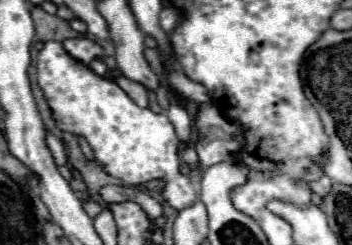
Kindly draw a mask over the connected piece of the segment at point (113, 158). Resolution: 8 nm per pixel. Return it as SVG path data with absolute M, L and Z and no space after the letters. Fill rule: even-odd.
M47 41L37 55L37 83L57 127L71 135L85 137L95 161L103 165L105 173L121 179L125 185L163 179L163 199L177 211L197 201L195 185L179 171L179 139L165 113L153 113L151 109L135 105L113 79L95 75L57 41Z

